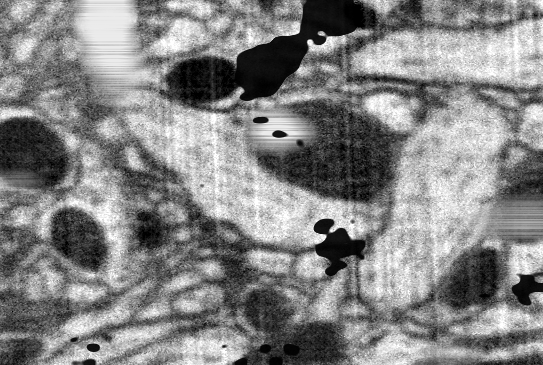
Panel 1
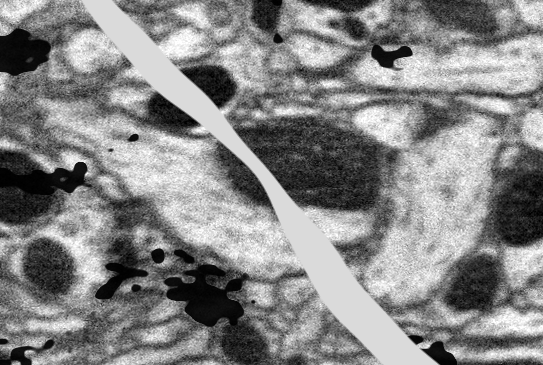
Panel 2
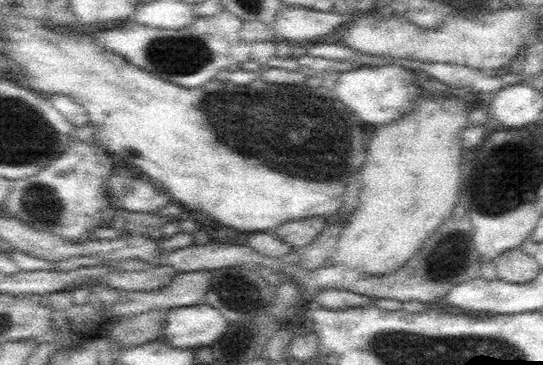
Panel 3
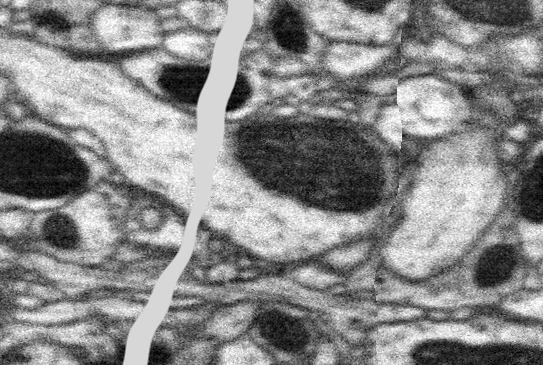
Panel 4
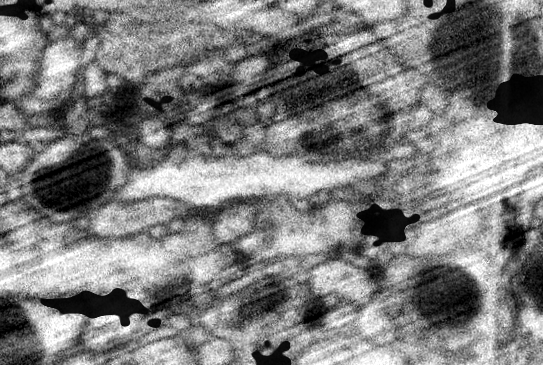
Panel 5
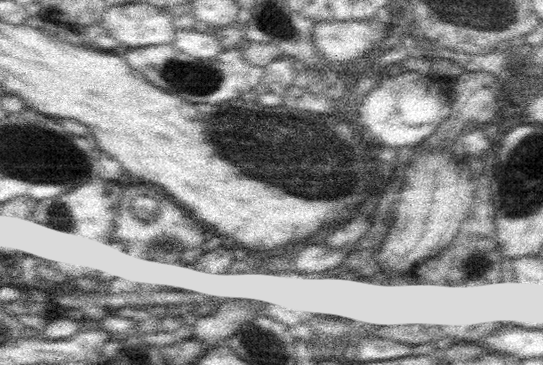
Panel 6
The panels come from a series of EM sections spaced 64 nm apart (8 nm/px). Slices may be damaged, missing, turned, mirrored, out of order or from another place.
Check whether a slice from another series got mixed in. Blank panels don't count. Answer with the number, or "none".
5

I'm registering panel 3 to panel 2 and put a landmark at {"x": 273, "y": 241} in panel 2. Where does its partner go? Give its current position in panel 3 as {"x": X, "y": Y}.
{"x": 265, "y": 193}

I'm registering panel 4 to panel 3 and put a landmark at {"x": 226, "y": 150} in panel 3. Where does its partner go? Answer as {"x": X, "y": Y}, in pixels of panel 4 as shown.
{"x": 260, "y": 184}

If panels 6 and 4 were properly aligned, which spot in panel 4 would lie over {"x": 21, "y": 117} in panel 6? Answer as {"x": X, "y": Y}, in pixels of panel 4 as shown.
{"x": 27, "y": 128}

